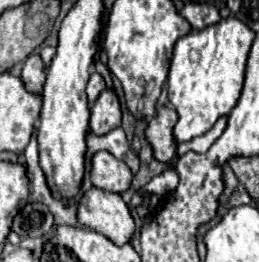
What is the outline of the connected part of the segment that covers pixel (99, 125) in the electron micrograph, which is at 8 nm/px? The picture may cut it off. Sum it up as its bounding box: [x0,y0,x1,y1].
[90,89,122,135]

